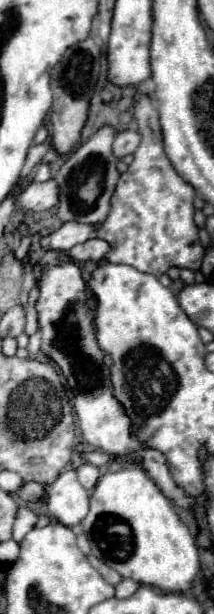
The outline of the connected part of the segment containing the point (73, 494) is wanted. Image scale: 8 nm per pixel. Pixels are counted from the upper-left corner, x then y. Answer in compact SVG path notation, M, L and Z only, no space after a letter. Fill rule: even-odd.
M64 470L54 484L46 488L48 510L64 526L76 526L88 514L88 492L78 482L76 470Z

